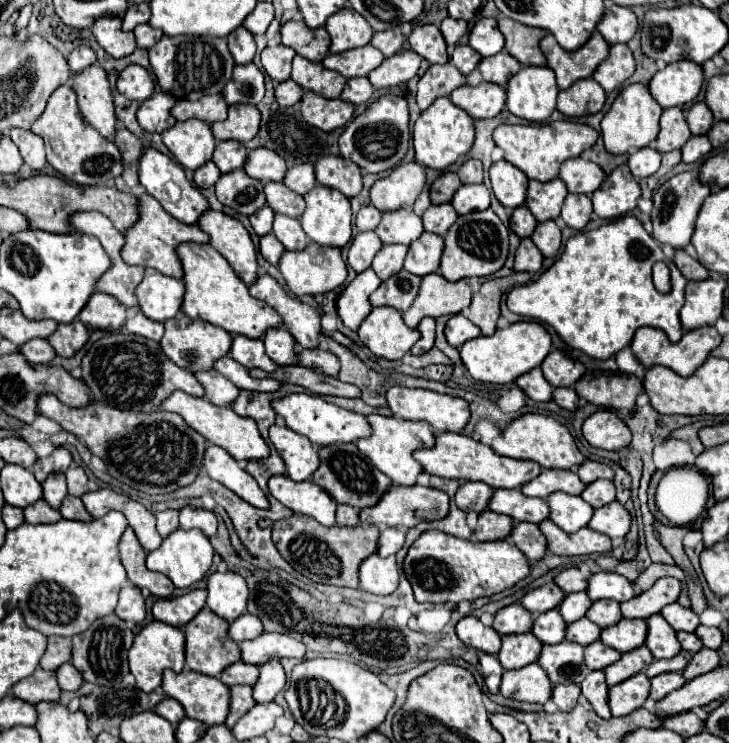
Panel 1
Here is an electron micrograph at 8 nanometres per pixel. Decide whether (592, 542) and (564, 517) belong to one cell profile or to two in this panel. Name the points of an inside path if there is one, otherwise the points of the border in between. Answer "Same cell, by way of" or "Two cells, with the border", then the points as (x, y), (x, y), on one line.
Two cells, with the border (549, 519), (564, 530), (564, 532), (568, 532), (568, 534), (577, 532), (580, 528), (588, 525)

